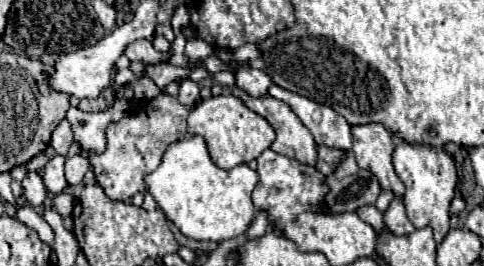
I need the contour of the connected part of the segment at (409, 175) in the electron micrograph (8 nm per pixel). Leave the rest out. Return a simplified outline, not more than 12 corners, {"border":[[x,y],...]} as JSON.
{"border":[[403,141],[393,153],[407,217],[441,243],[457,169],[443,149]]}

